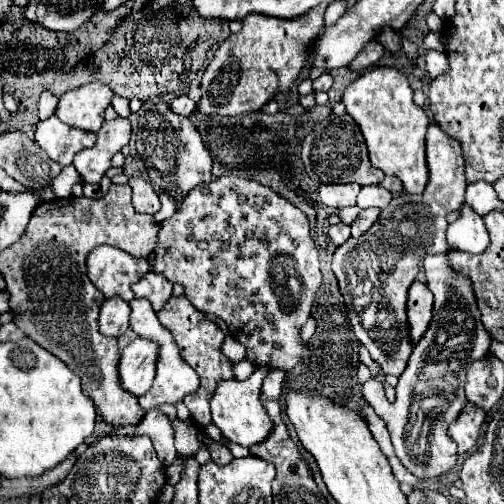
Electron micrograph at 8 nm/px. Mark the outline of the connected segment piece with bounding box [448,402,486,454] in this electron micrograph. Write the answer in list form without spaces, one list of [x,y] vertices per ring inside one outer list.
[[[468,402],[464,406],[464,410],[458,414],[458,418],[448,426],[448,436],[452,440],[456,440],[460,454],[468,452],[476,444],[478,434],[480,434],[480,426],[484,420],[486,420],[484,410]]]

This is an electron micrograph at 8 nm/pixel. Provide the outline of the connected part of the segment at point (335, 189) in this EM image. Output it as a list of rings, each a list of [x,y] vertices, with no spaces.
[[[322,184],[320,200],[330,208],[346,208],[356,204],[358,192],[360,192],[358,184]]]

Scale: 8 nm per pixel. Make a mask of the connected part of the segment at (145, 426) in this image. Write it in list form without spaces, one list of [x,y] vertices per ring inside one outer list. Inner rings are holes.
[[[148,410],[146,416],[142,418],[142,422],[136,428],[120,428],[118,436],[124,436],[124,434],[130,434],[130,436],[146,434],[146,436],[150,436],[154,450],[158,454],[158,460],[164,466],[170,466],[174,462],[176,454],[178,454],[176,448],[174,448],[172,424],[160,410]]]

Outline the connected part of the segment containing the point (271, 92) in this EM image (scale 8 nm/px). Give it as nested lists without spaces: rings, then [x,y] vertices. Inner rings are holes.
[[[326,4],[294,20],[250,14],[242,20],[242,30],[220,44],[202,76],[202,98],[198,110],[206,116],[242,116],[258,112],[276,94],[286,92],[308,60],[308,48],[324,28]]]

